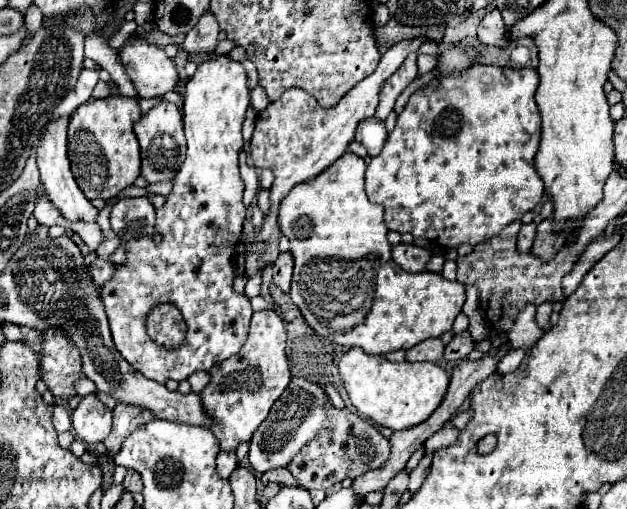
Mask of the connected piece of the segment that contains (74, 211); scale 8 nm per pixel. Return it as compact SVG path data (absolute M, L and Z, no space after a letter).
M64 116L64 118L58 118L58 120L50 122L44 128L42 142L40 142L38 150L36 150L36 162L38 162L38 168L40 168L40 180L44 184L46 196L62 212L62 216L66 220L70 220L70 222L76 222L76 220L96 222L98 210L82 194L82 190L78 188L78 184L76 184L76 180L72 176L72 170L70 170L70 160L68 160L68 134L66 134L68 132L68 122L70 122L70 116Z

